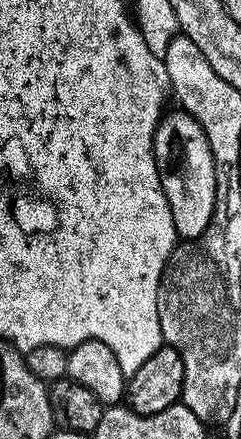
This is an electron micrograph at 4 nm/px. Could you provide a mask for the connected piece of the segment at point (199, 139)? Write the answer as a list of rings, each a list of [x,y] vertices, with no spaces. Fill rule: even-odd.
[[[182,110],[168,111],[155,131],[155,161],[159,167],[161,186],[173,214],[173,226],[180,241],[196,240],[205,234],[205,226],[213,218],[215,205],[215,163],[209,150],[205,130],[190,114]]]

